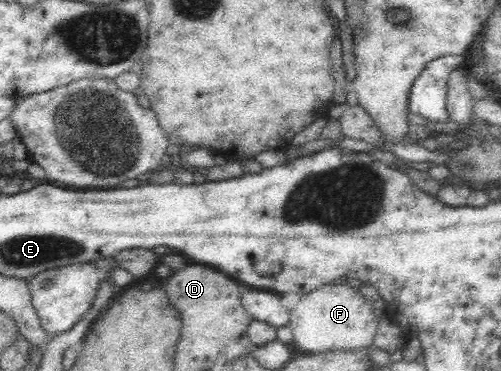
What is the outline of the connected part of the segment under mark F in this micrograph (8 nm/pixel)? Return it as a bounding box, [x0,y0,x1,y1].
[289,284,379,354]

